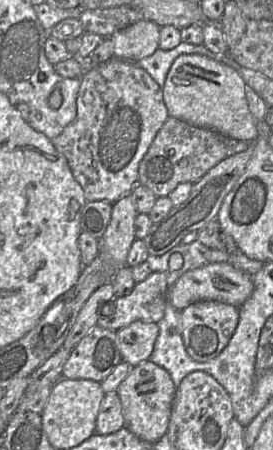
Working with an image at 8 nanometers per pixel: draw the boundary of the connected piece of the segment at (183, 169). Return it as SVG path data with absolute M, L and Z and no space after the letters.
M169 116L140 161L137 184L148 187L157 197L168 196L179 184L194 184L223 159L245 151L249 143L252 142L233 139Z

